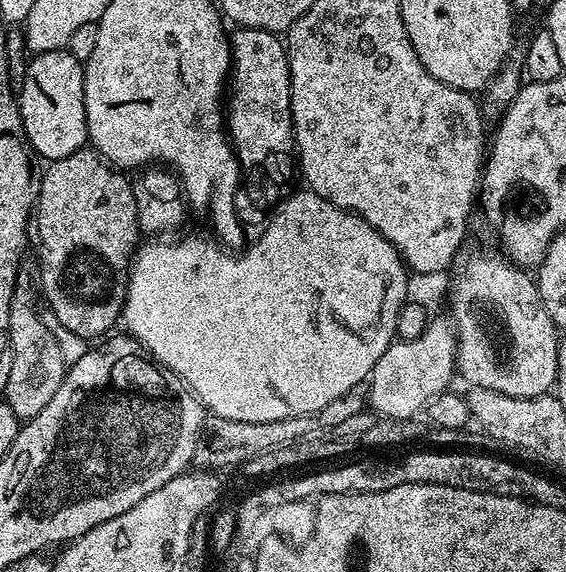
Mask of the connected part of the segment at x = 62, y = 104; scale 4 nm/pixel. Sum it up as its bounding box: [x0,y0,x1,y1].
[19,48,89,162]

